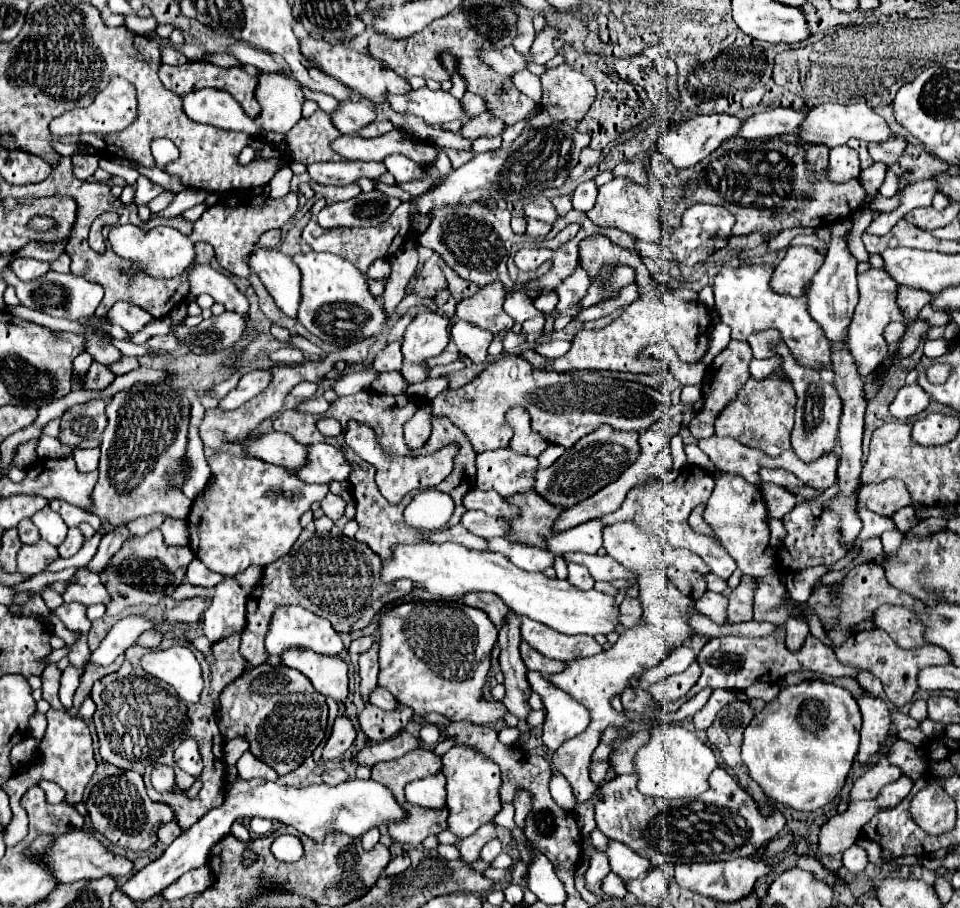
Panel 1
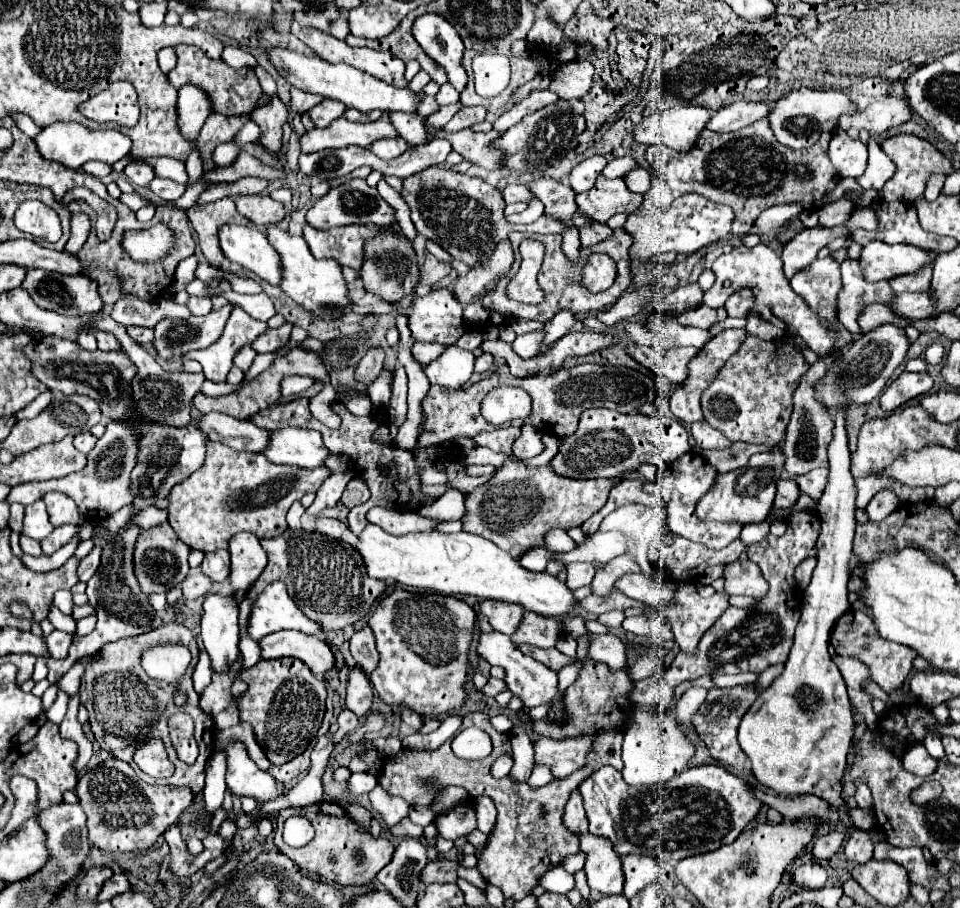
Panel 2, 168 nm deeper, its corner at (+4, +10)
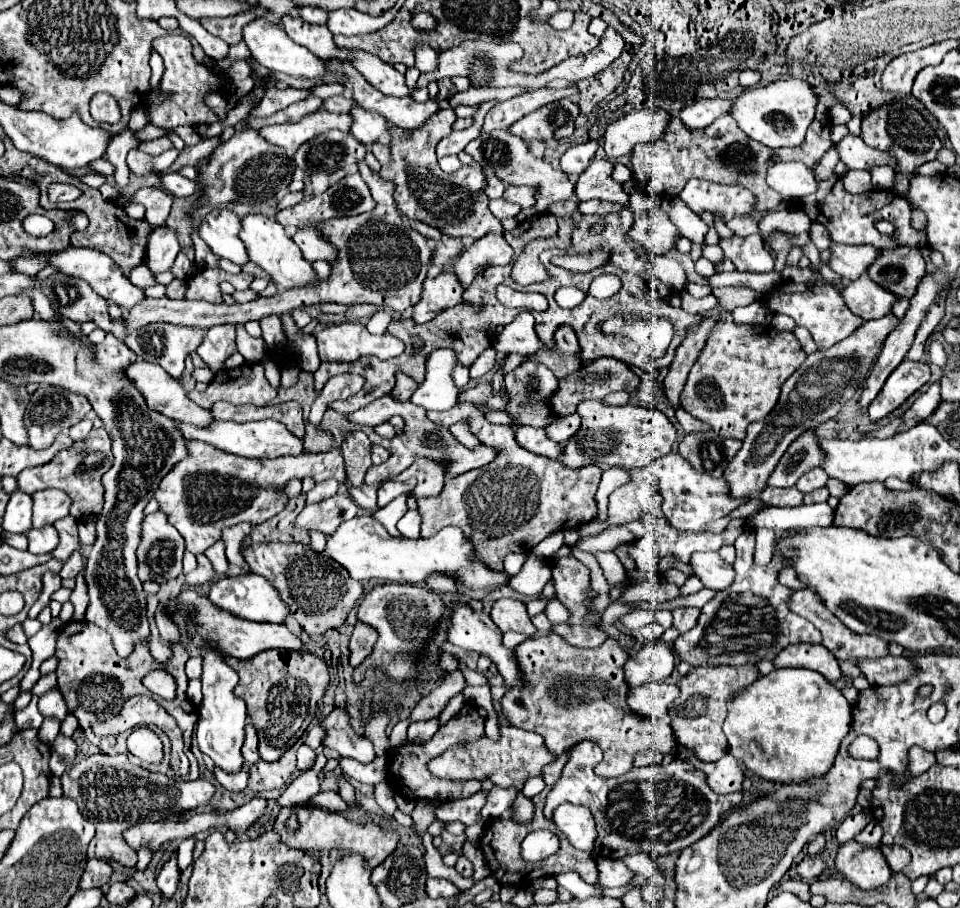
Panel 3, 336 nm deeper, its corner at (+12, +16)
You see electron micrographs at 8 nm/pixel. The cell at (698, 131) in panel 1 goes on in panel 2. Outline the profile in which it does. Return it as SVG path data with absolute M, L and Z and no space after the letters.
M680 106L654 112L634 126L634 140L644 146L664 144L672 150L688 150L706 126L710 110L700 106Z

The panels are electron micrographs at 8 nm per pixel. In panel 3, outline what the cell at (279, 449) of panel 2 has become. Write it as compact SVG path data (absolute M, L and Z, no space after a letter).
M214 420L208 428L198 428L192 424L180 424L180 430L186 440L202 440L208 442L220 450L234 452L238 456L246 458L278 458L278 456L298 456L304 452L302 440L296 438L284 424L278 420L258 420L258 422L246 422L246 424L236 424L236 422L222 422Z

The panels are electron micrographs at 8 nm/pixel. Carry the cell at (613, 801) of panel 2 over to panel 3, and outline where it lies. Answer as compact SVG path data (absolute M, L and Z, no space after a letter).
M582 740L568 764L562 770L560 780L546 798L546 818L552 818L552 810L564 802L590 808L596 820L598 840L594 854L620 860L628 854L672 854L688 848L716 828L722 818L742 804L742 792L720 796L708 782L706 774L694 770L688 764L668 762L646 768L632 768L620 778L604 780L594 774L594 766L602 762L602 750L590 740Z

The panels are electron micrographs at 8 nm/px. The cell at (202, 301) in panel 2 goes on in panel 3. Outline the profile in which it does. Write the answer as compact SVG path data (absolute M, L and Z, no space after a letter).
M177 278L166 286L166 296L172 299L183 299L186 291L186 282Z

